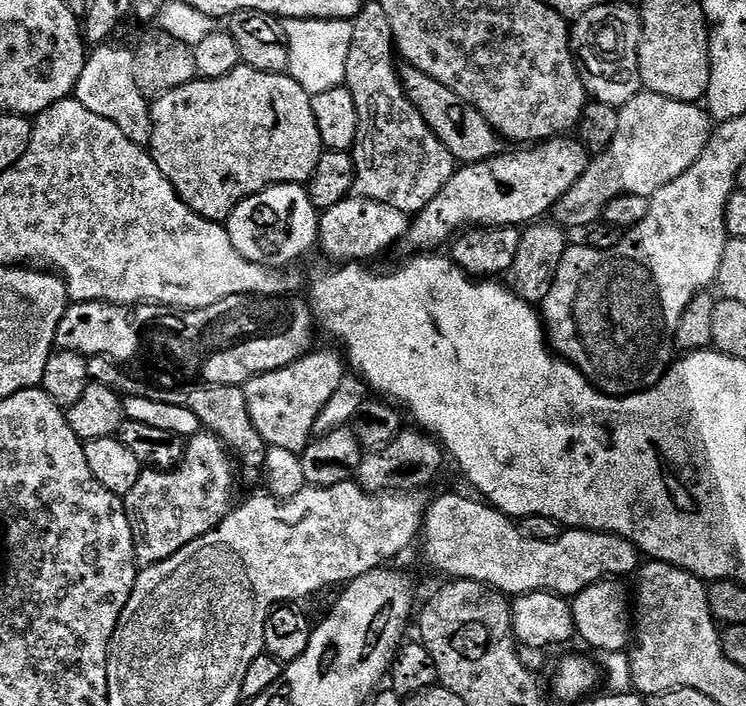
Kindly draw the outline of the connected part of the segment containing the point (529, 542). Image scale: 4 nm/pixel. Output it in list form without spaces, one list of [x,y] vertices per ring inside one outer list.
[[[440,496],[435,501],[429,503],[427,512],[424,513],[424,527],[422,529],[422,544],[424,540],[424,560],[436,572],[441,572],[444,578],[453,580],[473,580],[474,582],[486,584],[491,588],[509,597],[525,596],[528,592],[554,592],[558,596],[565,598],[575,598],[580,592],[586,590],[587,587],[594,586],[600,581],[607,581],[609,578],[622,578],[620,576],[628,576],[637,571],[642,564],[642,554],[631,544],[626,538],[615,536],[613,532],[589,532],[586,528],[574,528],[571,530],[561,531],[560,536],[556,540],[535,540],[524,533],[523,527],[513,517],[505,516],[503,512],[499,512],[497,508],[493,508],[487,502],[481,502],[479,499],[467,500],[464,496]]]

